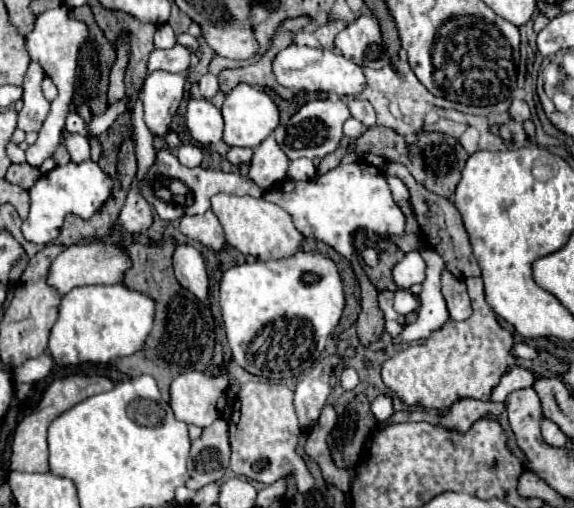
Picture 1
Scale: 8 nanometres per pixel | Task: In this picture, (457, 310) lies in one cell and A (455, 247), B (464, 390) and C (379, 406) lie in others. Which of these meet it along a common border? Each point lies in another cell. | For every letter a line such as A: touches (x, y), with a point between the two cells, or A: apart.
A: touches (453, 274)
B: touches (470, 304)
C: apart

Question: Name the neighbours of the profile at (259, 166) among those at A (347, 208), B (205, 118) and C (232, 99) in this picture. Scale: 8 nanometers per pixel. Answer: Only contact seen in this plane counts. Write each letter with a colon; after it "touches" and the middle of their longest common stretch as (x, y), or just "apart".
A: touches (275, 184)
B: apart
C: touches (261, 142)

